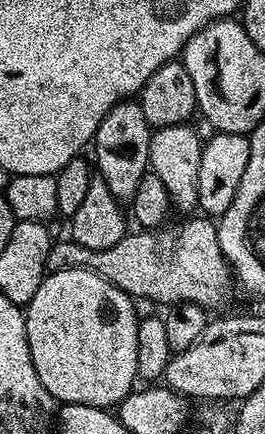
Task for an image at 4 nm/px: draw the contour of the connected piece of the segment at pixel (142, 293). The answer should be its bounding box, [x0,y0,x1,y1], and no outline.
[51,216,233,312]

